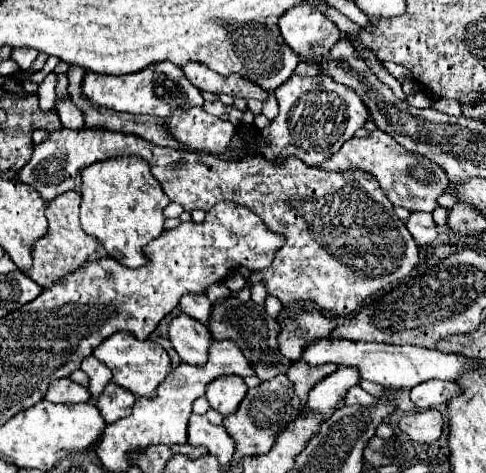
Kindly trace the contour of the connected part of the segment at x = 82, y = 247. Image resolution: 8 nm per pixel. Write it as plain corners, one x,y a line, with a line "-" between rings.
66,191
58,197
54,197
46,207
46,217
50,221
50,227
48,227
46,237
42,237
42,241
38,241
38,245
34,245
34,265
30,271
26,271
26,275
44,289
58,283
68,273
78,271
80,267
84,267
84,263
108,257
106,249
102,249
102,245
94,237
90,237
82,231
80,221
78,221
78,209
80,209
78,191

